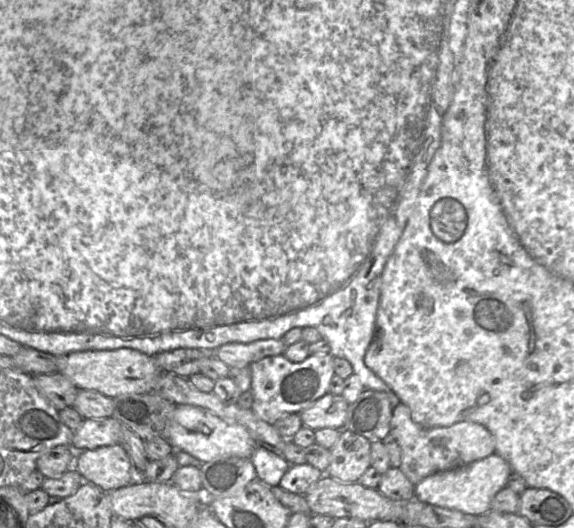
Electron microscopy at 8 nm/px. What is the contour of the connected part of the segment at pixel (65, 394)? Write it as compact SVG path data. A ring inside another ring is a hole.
M61 373L31 375L41 395L58 411L72 407L79 389Z

